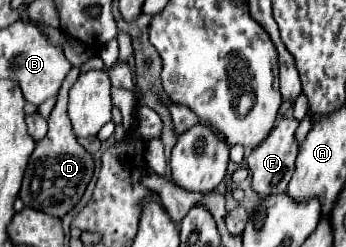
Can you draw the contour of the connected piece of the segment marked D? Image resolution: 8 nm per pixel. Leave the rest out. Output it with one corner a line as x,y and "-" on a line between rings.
67,39
65,41
65,57
75,67
69,71
69,75
65,77
65,81
59,89
57,103
55,103
55,107
53,107
53,111
47,119
49,131
37,143
35,151
31,153
31,161
29,161
29,167
27,167
27,173
23,177
23,185
21,185
21,191
19,191
19,197
23,199
23,203
27,207
49,213
53,217
63,217
67,211
71,211
79,203
81,195
85,193
85,189
87,189
87,185
93,177
93,157
91,157
91,153
87,153
77,143
77,137
73,135
73,129
71,129
71,121
67,117
67,95
69,95
69,89
73,87
73,83
79,77
81,61
89,59
89,51
81,43
77,43
73,39

